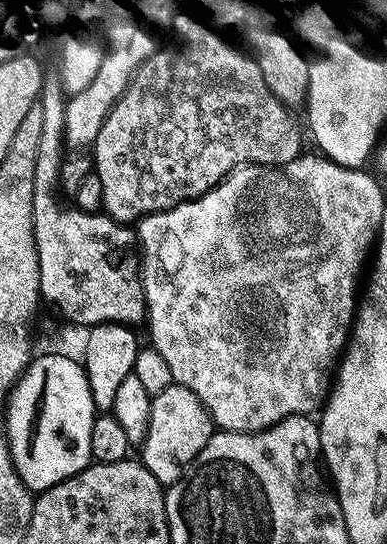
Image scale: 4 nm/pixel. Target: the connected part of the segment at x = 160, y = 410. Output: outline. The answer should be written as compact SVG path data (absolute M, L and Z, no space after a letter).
M173 384L165 388L160 394L154 395L151 400L151 415L149 416L149 428L145 440L141 443L141 461L164 488L171 486L180 476L184 469L205 448L205 444L213 433L211 414L189 392L189 388Z

